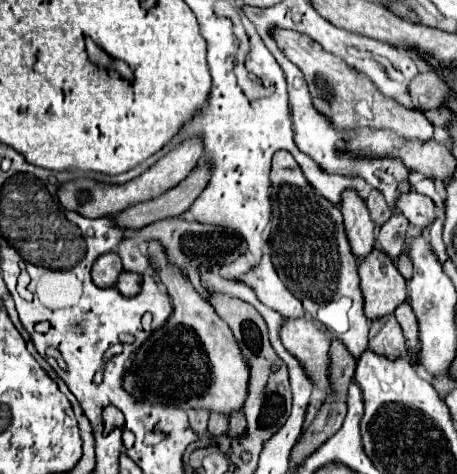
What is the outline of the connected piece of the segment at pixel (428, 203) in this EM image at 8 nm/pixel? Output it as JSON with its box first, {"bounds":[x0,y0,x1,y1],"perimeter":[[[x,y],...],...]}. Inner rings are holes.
{"bounds":[397,192,435,228],"perimeter":[[[417,192],[401,194],[399,200],[397,200],[397,208],[417,228],[427,228],[435,220],[435,204],[433,204],[433,200],[423,196],[423,194],[417,194]]]}

